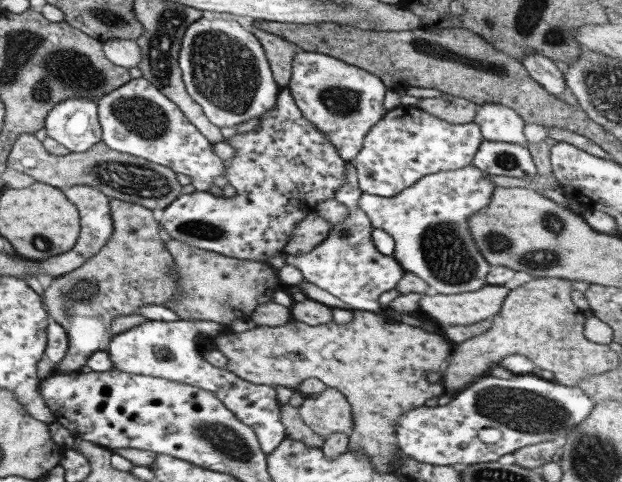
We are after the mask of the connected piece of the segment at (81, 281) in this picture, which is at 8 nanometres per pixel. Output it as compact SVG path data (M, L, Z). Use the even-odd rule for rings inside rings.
M109 199L110 219L112 219L112 231L109 241L92 257L90 257L81 268L74 269L68 273L57 276L50 282L47 289L39 295L50 321L58 323L67 335L67 349L64 358L54 365L54 372L64 374L77 373L86 364L90 355L96 351L105 351L108 339L113 334L111 320L122 315L134 315L135 310L142 305L164 306L182 294L179 289L178 274L174 272L175 264L165 249L164 241L158 235L157 222L152 217L152 211L136 205L134 202Z

